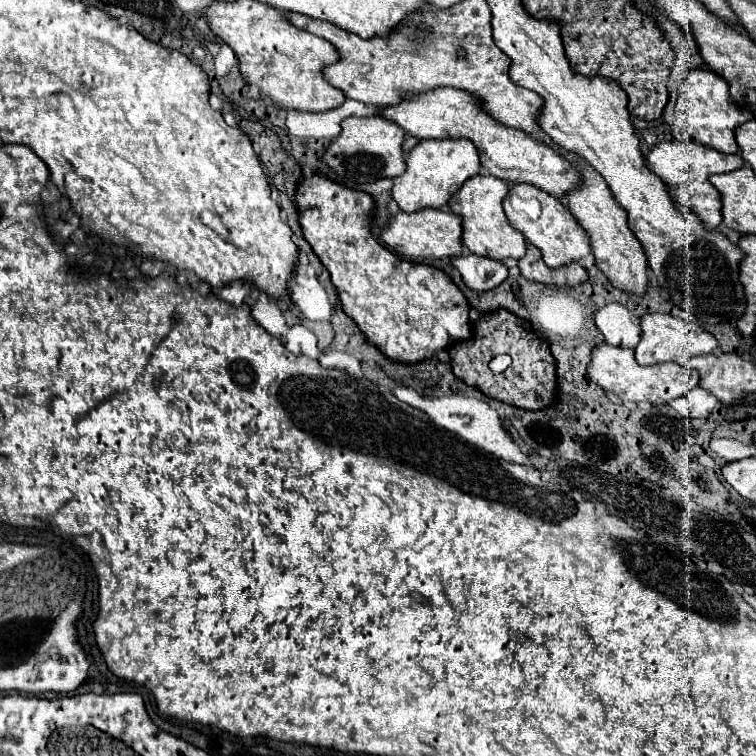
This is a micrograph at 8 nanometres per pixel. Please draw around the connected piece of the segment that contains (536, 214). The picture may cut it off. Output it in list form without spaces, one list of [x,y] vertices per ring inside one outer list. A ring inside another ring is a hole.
[[[511,185],[509,195],[503,201],[507,219],[515,229],[519,229],[529,243],[541,249],[543,261],[551,267],[557,269],[561,265],[569,265],[573,261],[579,261],[591,253],[591,243],[589,235],[585,229],[579,225],[579,221],[573,217],[573,213],[561,205],[555,197],[549,193],[543,193],[541,189],[535,189],[533,185]]]

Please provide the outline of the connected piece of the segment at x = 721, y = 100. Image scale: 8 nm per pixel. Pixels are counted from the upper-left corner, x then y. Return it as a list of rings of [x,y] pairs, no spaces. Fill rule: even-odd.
[[[693,69],[687,79],[679,87],[679,101],[675,105],[675,115],[681,111],[681,127],[697,141],[707,147],[713,147],[721,153],[737,153],[739,147],[735,143],[735,129],[753,119],[753,113],[737,109],[731,101],[729,85],[725,79],[707,69]]]

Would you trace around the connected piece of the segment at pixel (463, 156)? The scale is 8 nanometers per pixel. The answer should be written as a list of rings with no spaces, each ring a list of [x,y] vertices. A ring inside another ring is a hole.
[[[427,139],[427,141],[421,141],[419,145],[415,145],[411,149],[411,153],[407,155],[407,171],[393,179],[393,199],[397,201],[401,211],[405,211],[405,213],[421,211],[421,209],[427,209],[427,207],[441,209],[461,189],[461,185],[469,177],[479,175],[479,171],[481,171],[479,153],[469,139]]]

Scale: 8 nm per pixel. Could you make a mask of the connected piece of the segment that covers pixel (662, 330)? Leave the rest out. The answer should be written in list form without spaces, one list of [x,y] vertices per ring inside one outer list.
[[[665,313],[643,315],[641,329],[643,329],[641,341],[635,349],[635,359],[641,365],[655,365],[655,363],[665,363],[665,361],[687,363],[691,357],[709,355],[717,349],[717,339],[711,333],[707,333],[697,323],[687,323],[687,321],[673,317],[673,315],[665,315]]]

